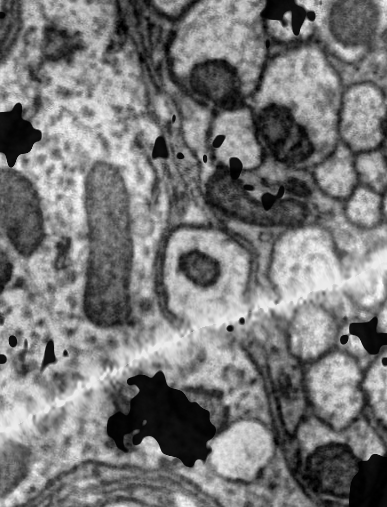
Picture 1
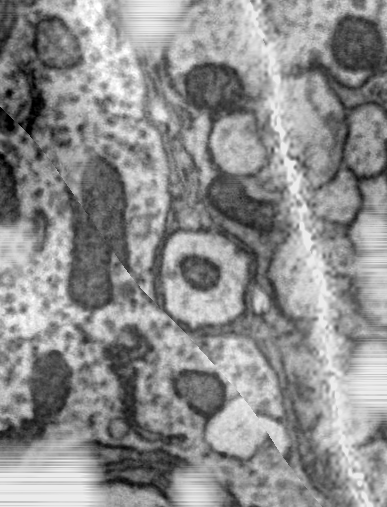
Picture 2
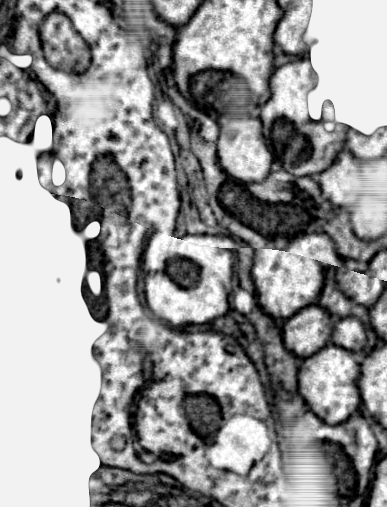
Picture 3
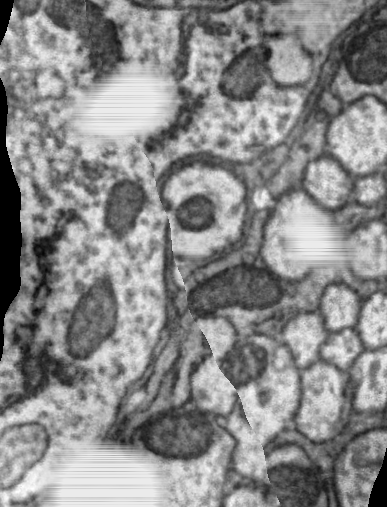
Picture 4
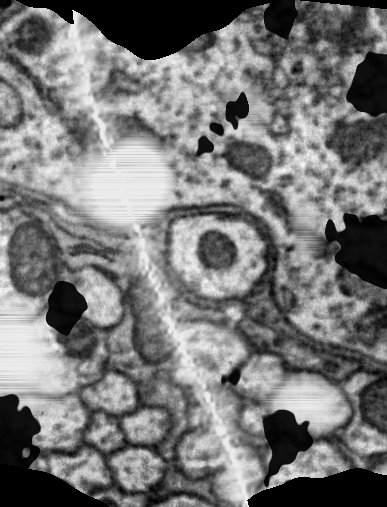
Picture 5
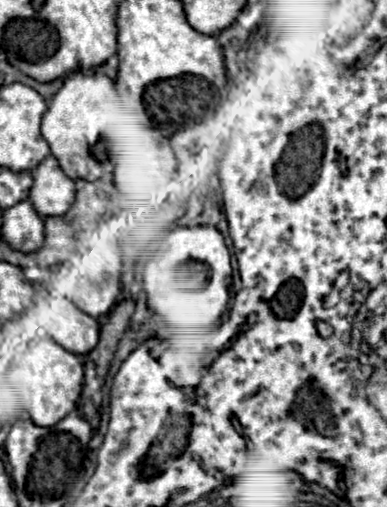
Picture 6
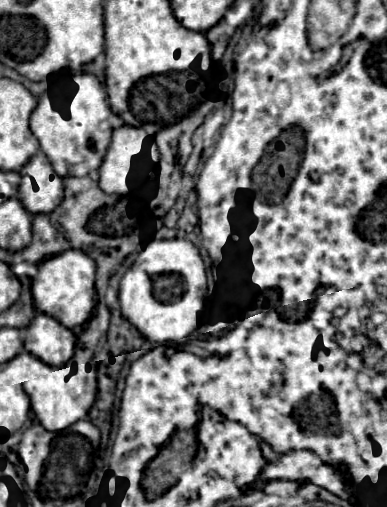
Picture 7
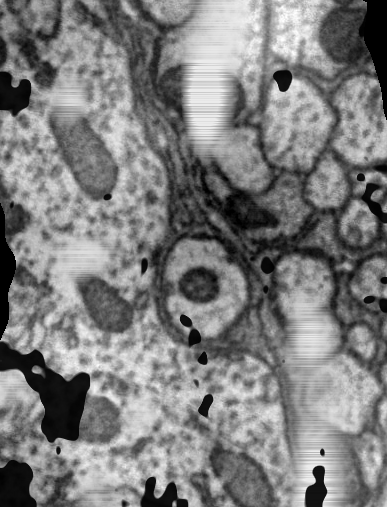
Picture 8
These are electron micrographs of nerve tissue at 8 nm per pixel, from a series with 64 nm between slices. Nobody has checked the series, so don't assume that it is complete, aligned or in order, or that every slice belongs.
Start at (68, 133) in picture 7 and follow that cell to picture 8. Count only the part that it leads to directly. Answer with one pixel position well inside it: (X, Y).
(296, 121)

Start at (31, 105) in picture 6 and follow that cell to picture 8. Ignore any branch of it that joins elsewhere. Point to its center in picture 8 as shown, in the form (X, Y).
(369, 126)

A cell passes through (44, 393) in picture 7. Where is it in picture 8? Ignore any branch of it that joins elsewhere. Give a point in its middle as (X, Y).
(341, 393)

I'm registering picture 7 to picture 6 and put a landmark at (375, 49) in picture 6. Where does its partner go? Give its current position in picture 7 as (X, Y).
(351, 61)

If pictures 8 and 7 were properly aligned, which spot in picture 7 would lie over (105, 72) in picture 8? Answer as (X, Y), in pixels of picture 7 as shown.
(263, 76)

